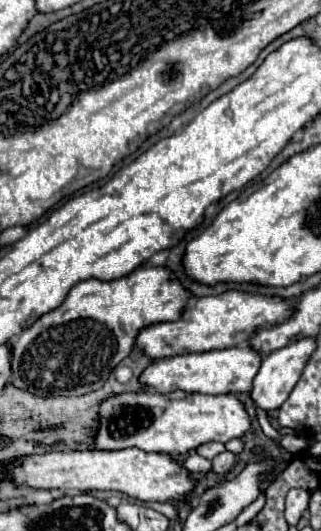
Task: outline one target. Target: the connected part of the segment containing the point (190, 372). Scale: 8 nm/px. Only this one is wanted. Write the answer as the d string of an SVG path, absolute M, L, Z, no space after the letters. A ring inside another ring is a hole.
M249 345L207 351L207 353L187 353L171 359L157 359L153 365L149 365L143 371L141 383L145 383L149 389L159 393L171 393L177 389L187 393L209 393L209 395L251 393L253 377L257 375L261 361L263 361L261 355Z

